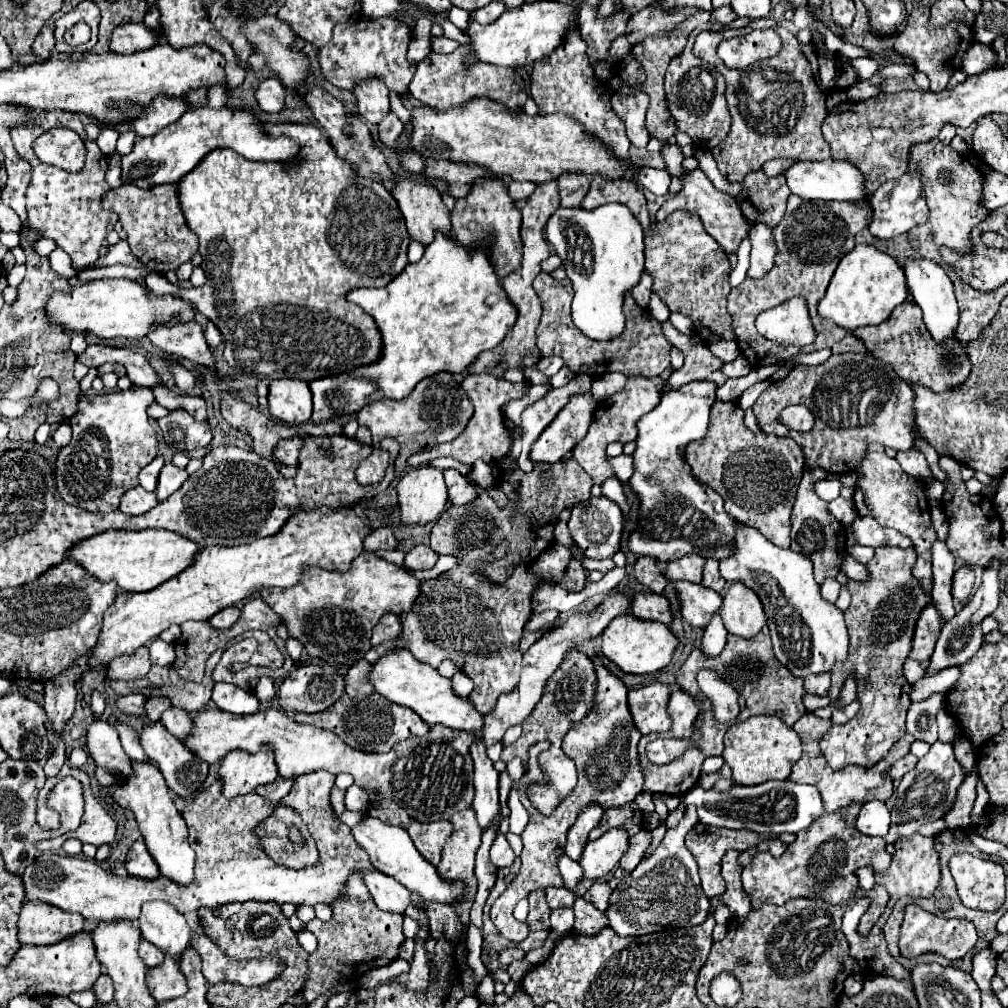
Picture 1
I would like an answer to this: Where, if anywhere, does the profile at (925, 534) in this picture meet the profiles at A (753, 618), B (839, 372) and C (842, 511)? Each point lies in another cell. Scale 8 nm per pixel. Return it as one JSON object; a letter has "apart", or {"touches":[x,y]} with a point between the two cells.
{"A":"apart","B":{"touches":[866,453]},"C":{"touches":[854,507]}}

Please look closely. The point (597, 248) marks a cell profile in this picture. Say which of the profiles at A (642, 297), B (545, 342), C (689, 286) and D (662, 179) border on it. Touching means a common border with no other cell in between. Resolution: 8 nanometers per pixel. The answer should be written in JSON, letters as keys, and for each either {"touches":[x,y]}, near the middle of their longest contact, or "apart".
{"A":{"touches":[639,279]},"B":{"touches":[582,331]},"C":{"touches":[644,249]},"D":"apart"}

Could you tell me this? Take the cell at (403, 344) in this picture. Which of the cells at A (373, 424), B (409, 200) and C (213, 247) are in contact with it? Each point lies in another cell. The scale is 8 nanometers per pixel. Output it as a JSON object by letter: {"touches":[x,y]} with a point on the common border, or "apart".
{"A":{"touches":[411,390]},"B":{"touches":[435,236]},"C":{"touches":[373,321]}}

